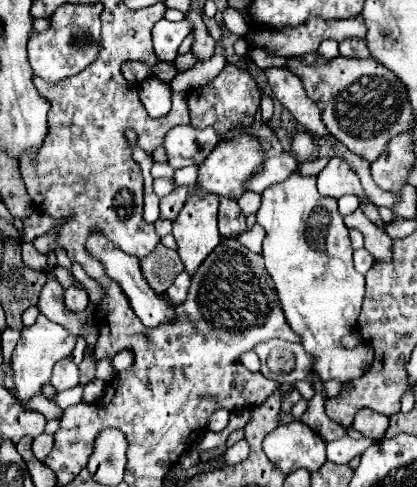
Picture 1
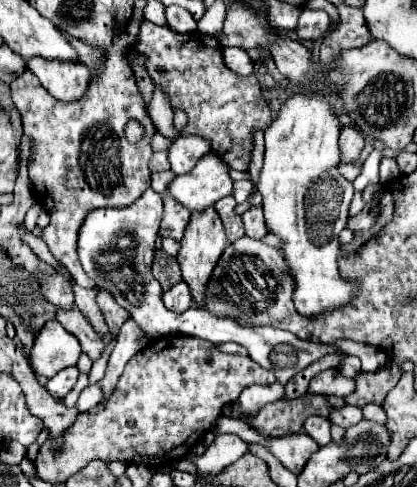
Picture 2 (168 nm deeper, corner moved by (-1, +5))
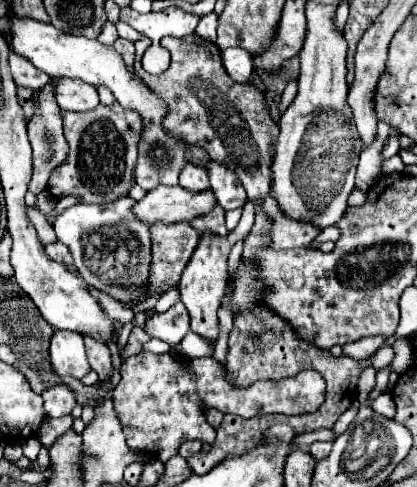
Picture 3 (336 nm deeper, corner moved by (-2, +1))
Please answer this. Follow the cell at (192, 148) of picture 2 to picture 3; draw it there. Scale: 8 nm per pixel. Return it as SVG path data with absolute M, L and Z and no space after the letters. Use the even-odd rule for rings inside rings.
M188 165L182 175L180 175L180 187L184 187L186 191L208 191L210 183L208 183L208 175L204 169L200 169L198 165Z

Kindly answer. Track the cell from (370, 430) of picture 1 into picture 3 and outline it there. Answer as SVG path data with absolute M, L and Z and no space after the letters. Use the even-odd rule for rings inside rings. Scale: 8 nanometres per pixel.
M388 393L378 395L370 407L372 407L376 413L380 413L380 415L384 415L384 417L390 417L390 419L394 419L394 415L396 415L396 405L394 405L394 401L392 401L392 397L390 397Z

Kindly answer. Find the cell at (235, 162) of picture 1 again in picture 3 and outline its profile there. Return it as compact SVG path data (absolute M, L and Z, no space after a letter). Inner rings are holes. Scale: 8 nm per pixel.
M156 187L148 191L136 205L132 213L146 225L154 223L180 223L190 221L196 215L204 215L216 205L212 191L192 193L182 191L182 187Z

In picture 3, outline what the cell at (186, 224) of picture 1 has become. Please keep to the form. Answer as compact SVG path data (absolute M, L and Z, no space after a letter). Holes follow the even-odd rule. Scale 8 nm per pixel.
M248 201L244 205L244 213L242 213L238 227L228 237L218 239L218 235L202 235L200 243L198 243L198 251L194 251L186 271L182 273L180 279L180 295L182 295L182 303L190 313L190 331L194 331L196 335L204 337L210 343L216 343L218 339L218 309L222 305L222 297L228 285L228 269L226 269L226 261L228 261L228 253L230 253L233 244L241 239L246 239L254 225L254 203Z

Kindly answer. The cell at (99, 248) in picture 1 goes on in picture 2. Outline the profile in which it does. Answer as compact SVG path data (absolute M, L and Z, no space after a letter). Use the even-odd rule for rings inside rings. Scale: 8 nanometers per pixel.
M151 187L141 195L141 199L137 199L131 207L125 209L97 209L91 211L79 231L79 245L77 245L77 253L79 253L79 261L85 269L85 273L97 283L99 289L109 291L115 301L127 309L131 313L131 319L149 335L149 337L167 337L167 335L195 335L201 339L207 339L211 343L225 343L225 341L235 341L241 343L243 347L247 347L249 355L253 355L255 359L263 359L269 361L269 351L265 351L261 357L261 351L257 355L257 343L247 343L247 339L257 339L257 337L265 337L265 339L273 339L275 343L291 343L295 353L297 353L297 367L295 369L281 369L277 371L277 381L271 387L249 387L243 389L239 395L237 405L243 409L239 419L243 423L247 423L251 427L253 417L259 413L261 407L265 407L267 403L273 403L277 399L283 399L283 385L301 369L305 369L307 365L319 361L325 355L331 353L347 353L347 355L357 355L363 361L363 371L375 371L377 367L381 367L385 363L385 353L379 347L373 345L365 345L365 343L355 343L351 339L339 339L335 343L315 343L315 341L307 341L307 339L299 339L297 335L283 331L283 329L273 329L273 327L243 327L239 323L233 323L233 319L221 319L215 315L209 315L207 311L199 309L199 307L191 307L185 313L175 313L171 309L167 309L163 305L161 299L161 285L157 283L157 279L151 275L151 261L153 261L153 247L155 247L155 235L159 231L159 223L161 223L161 213L163 213L163 197L153 191Z

